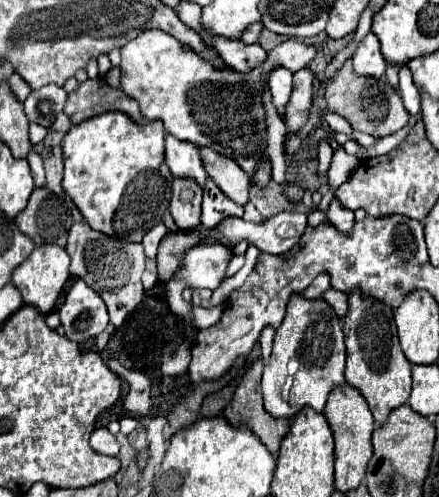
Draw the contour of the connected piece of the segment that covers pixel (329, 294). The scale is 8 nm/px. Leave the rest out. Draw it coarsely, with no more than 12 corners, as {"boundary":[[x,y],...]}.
{"boundary":[[327,290],[323,298],[335,308],[339,318],[347,312],[345,292]]}

